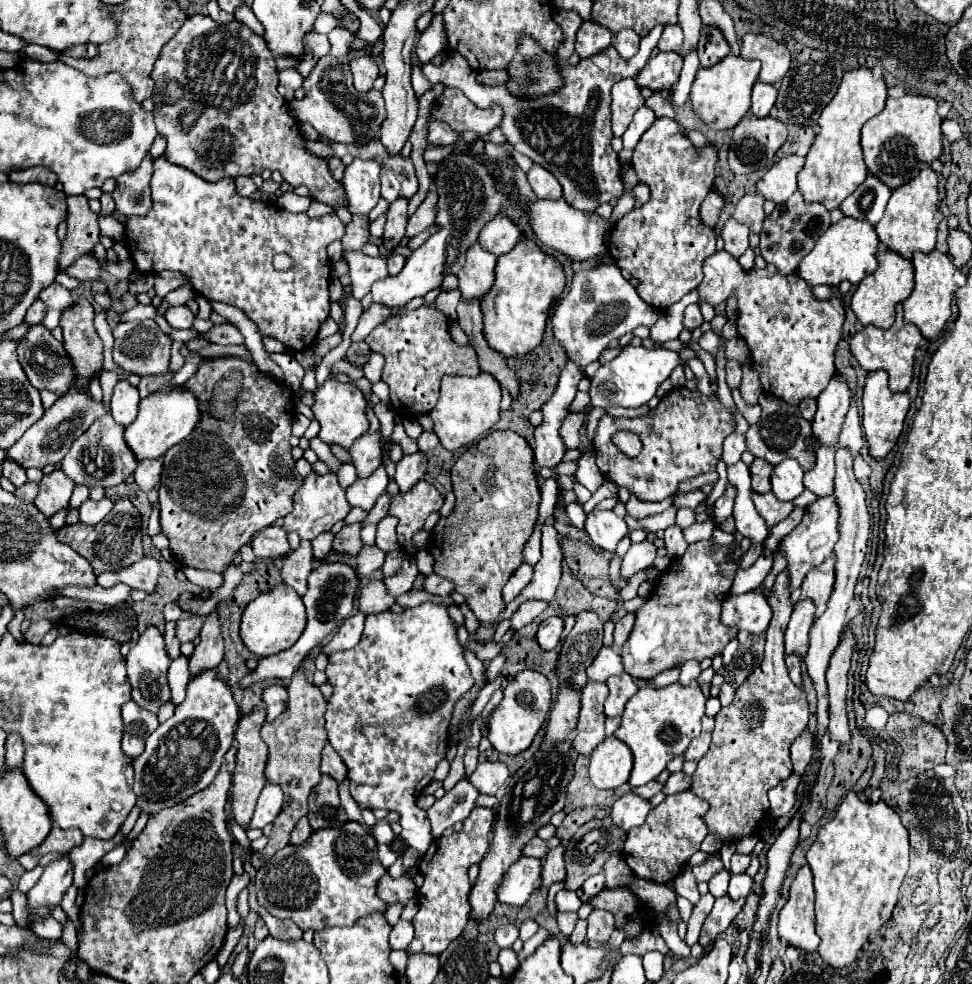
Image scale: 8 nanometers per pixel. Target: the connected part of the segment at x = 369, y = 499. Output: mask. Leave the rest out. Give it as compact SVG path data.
M384 465L374 471L372 477L368 479L356 479L348 489L346 489L346 499L350 507L360 507L364 511L370 511L376 503L376 499L386 491L388 485L388 475L384 471Z

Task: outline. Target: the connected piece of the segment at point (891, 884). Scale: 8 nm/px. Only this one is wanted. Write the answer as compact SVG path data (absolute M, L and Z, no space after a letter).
M854 791L844 797L836 817L818 829L816 841L810 845L806 859L814 875L816 933L822 939L818 953L828 965L846 967L854 963L862 945L890 919L890 913L898 901L898 887L908 871L908 855L908 831L900 823L900 817L884 801L868 803L862 801Z

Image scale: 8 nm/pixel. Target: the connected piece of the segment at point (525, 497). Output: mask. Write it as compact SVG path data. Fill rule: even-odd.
M492 431L476 445L466 449L452 465L452 487L456 495L454 511L448 517L440 517L428 539L428 553L434 557L434 573L454 583L454 589L468 599L468 607L476 613L482 627L476 633L476 641L492 641L496 627L490 623L504 611L502 589L512 573L524 563L522 549L534 531L538 521L540 487L534 477L534 451L530 443L514 431Z

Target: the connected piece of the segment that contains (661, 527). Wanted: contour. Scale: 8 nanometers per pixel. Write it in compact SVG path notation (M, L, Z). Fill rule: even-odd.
M670 506L660 514L648 516L638 521L626 514L625 521L630 531L644 528L649 532L657 533L659 531L664 531L673 525L673 521L675 521L676 518L676 512L677 509L674 506Z

